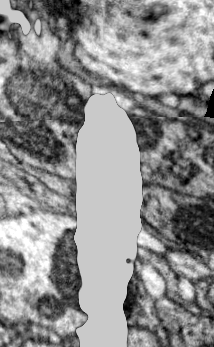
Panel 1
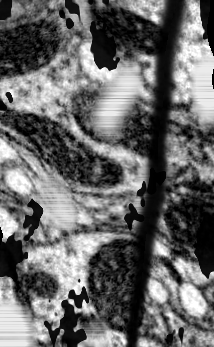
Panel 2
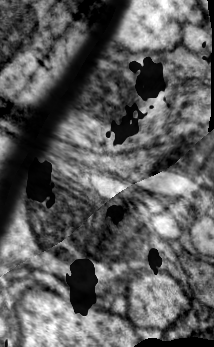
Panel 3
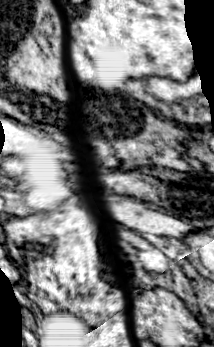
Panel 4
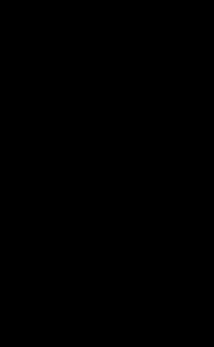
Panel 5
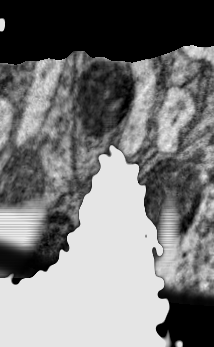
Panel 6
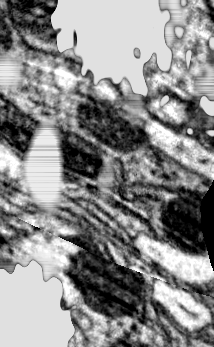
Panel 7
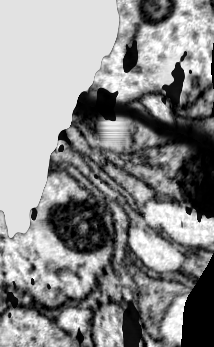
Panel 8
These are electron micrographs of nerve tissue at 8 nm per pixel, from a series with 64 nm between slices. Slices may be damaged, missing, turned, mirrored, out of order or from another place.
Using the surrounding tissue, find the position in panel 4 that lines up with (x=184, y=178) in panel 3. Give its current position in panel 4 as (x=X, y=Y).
(x=170, y=218)

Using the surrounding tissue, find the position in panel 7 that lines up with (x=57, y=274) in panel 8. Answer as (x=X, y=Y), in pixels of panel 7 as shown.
(x=83, y=330)

